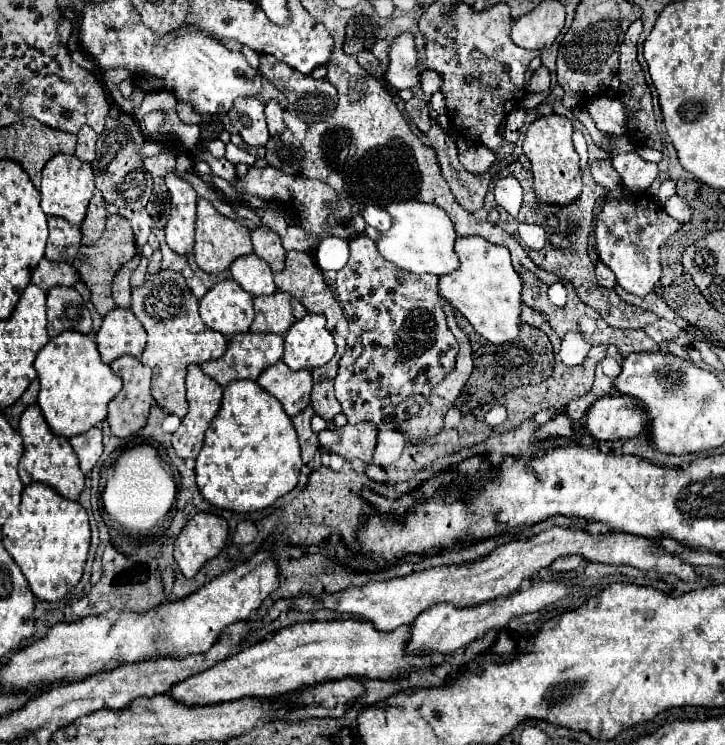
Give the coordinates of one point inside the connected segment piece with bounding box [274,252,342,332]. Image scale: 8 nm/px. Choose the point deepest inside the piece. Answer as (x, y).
(302, 278)

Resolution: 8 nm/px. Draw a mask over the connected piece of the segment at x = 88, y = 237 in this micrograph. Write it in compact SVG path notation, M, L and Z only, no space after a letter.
M96 194L90 200L88 214L86 214L84 222L80 224L82 244L94 244L102 236L102 230L104 230L104 224L106 224L106 216L108 216L108 212L106 212L104 198L100 194Z

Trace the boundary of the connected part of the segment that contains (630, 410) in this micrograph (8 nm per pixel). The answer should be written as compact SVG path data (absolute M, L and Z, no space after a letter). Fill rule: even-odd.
M604 396L596 400L584 420L586 430L596 440L628 440L642 434L646 424L646 412L634 398L626 396Z

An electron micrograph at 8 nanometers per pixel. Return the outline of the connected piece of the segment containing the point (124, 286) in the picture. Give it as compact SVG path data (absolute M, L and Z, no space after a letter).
M134 256L130 262L126 262L114 276L114 284L112 284L112 296L114 296L114 302L120 306L120 308L130 308L130 292L132 292L132 286L130 286L130 276L132 272L136 270L140 262L140 256Z

